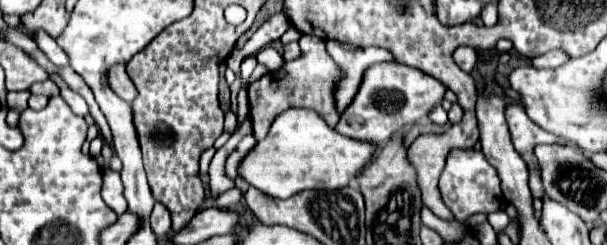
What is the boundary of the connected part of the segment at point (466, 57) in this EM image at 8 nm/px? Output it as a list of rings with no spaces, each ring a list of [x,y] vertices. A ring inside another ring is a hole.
[[[458,47],[452,56],[456,65],[458,65],[462,71],[466,71],[466,73],[470,73],[472,67],[476,65],[476,61],[478,61],[474,47]]]

